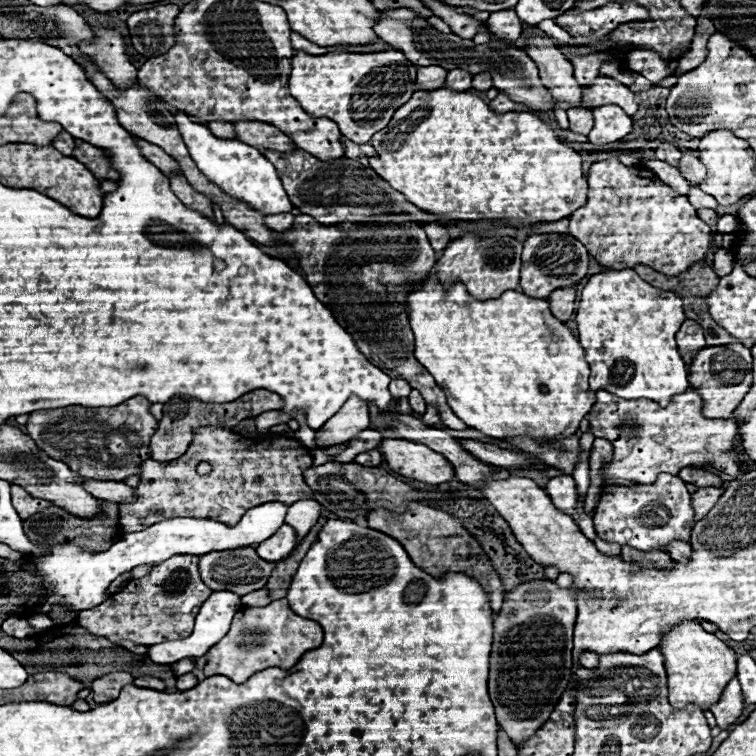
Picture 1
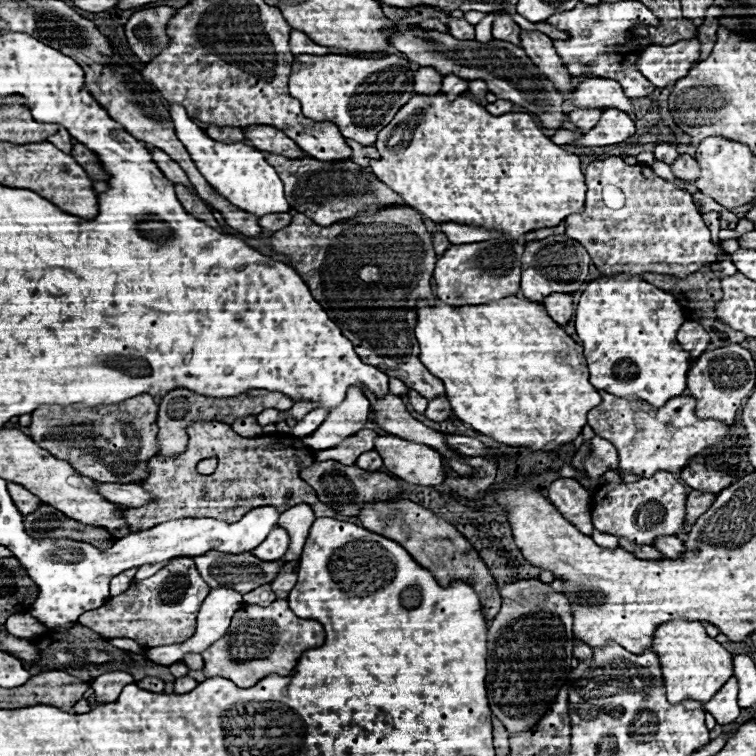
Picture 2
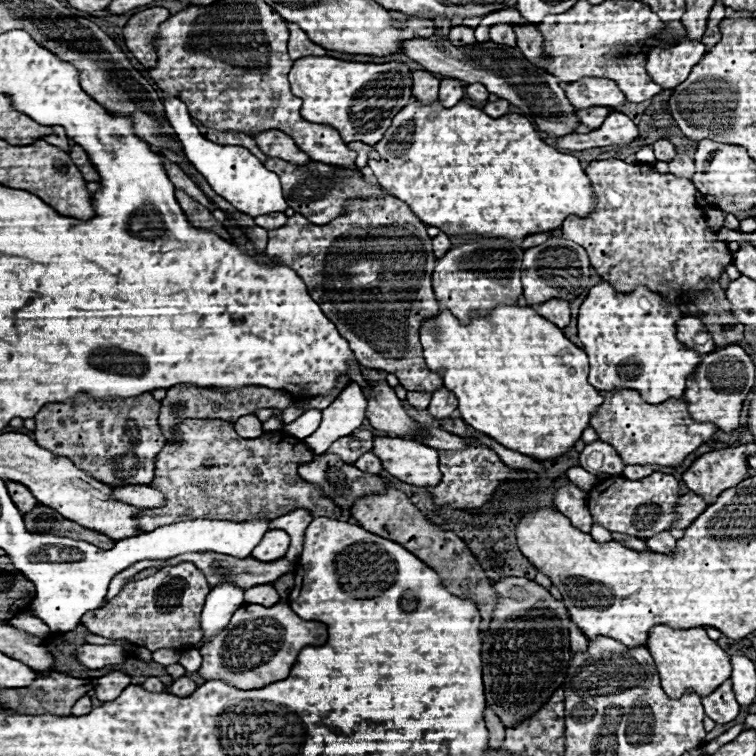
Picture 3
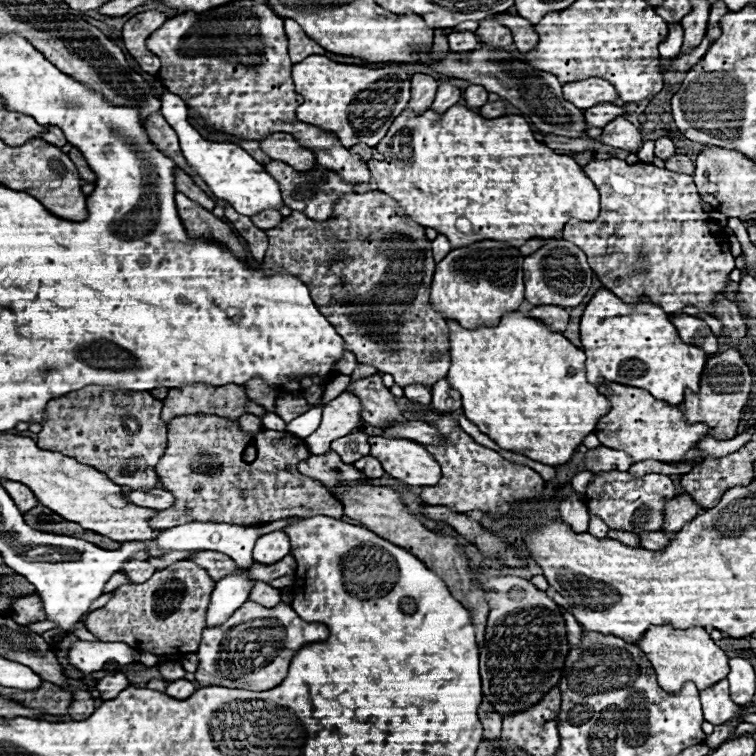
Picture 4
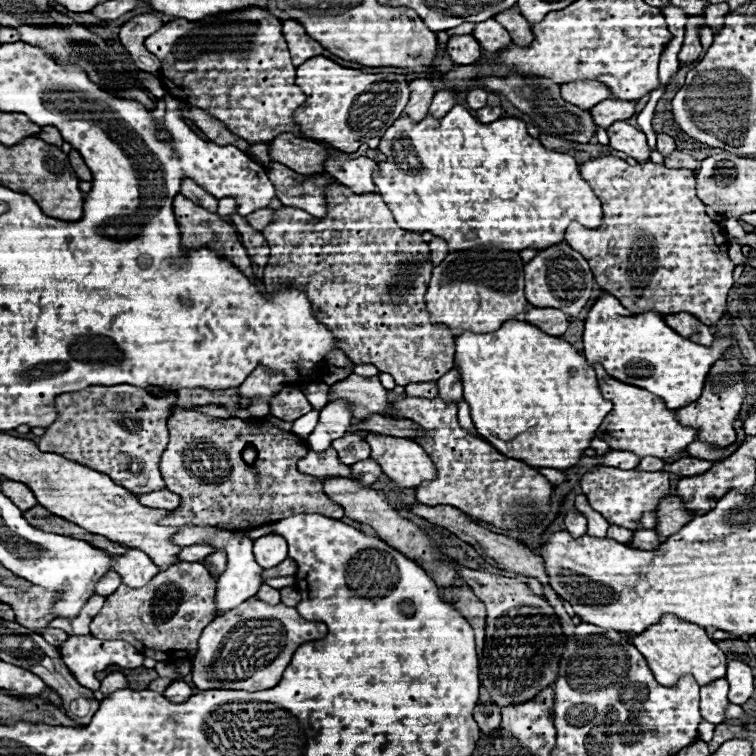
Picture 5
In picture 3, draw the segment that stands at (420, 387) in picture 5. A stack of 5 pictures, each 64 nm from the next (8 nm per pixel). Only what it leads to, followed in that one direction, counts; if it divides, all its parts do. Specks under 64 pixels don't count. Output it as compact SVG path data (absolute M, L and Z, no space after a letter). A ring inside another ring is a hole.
M408 392L408 398L406 398L416 410L426 410L428 404L430 404L430 394L426 392Z

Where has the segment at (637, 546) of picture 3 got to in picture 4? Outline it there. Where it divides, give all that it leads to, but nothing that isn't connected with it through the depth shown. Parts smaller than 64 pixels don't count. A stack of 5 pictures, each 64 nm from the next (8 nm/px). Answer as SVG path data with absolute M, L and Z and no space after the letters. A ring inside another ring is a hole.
M610 530L610 532L608 532L608 536L610 536L610 538L614 538L614 540L618 540L618 542L622 542L622 544L626 544L626 546L640 546L638 536L634 536L634 534L630 534L630 532Z

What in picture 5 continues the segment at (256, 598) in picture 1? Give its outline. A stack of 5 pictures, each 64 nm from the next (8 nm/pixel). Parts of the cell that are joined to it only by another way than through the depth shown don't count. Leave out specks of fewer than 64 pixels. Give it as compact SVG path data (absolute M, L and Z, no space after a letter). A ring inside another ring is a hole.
M262 584L260 590L256 592L256 598L266 602L266 604L278 604L280 602L280 590L276 588L270 588L268 584Z

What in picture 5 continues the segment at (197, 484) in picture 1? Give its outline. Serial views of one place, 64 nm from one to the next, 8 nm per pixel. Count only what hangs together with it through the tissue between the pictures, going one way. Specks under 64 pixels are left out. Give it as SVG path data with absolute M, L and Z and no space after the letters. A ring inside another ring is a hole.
M196 410L172 414L168 430L170 442L160 460L160 472L166 488L182 496L182 504L158 524L252 530L298 512L318 512L334 520L344 516L342 508L324 494L322 480L296 470L296 462L306 456L308 446L292 432L262 422L262 418L246 424L240 418L214 418ZM248 444L258 452L254 464L242 460L242 450Z

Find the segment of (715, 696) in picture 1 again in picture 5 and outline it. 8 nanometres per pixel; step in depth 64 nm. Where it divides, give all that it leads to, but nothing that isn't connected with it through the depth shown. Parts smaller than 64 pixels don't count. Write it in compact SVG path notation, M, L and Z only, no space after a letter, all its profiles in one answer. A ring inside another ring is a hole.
M662 616L658 624L652 624L638 636L628 636L628 640L644 654L656 682L662 686L676 686L684 674L692 674L700 686L726 676L726 656L704 632L704 628L680 622L676 616Z

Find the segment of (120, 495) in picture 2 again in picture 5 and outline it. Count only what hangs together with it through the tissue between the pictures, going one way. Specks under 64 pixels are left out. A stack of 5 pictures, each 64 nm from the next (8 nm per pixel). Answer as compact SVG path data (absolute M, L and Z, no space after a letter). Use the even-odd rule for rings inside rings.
M156 490L156 492L148 492L148 494L138 494L136 498L142 504L146 504L148 508L174 510L174 508L180 506L180 498L174 492L168 492L168 490Z

